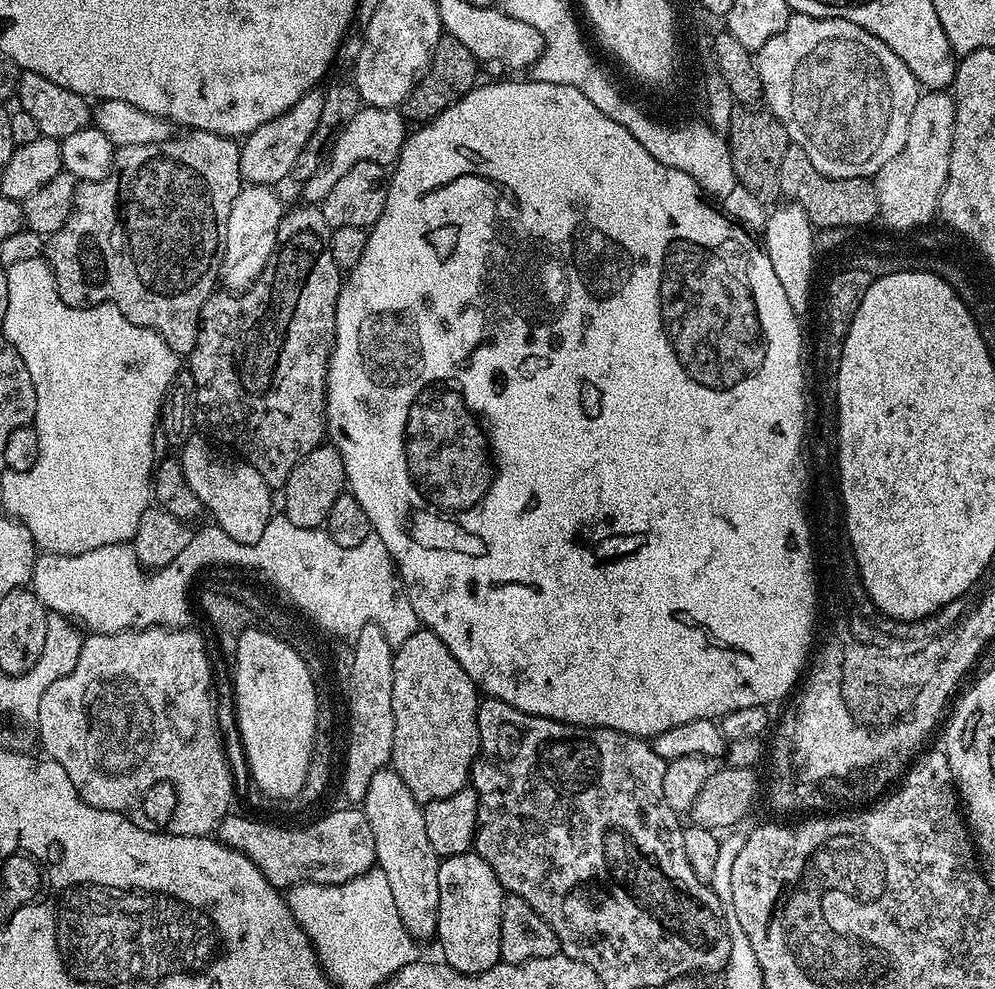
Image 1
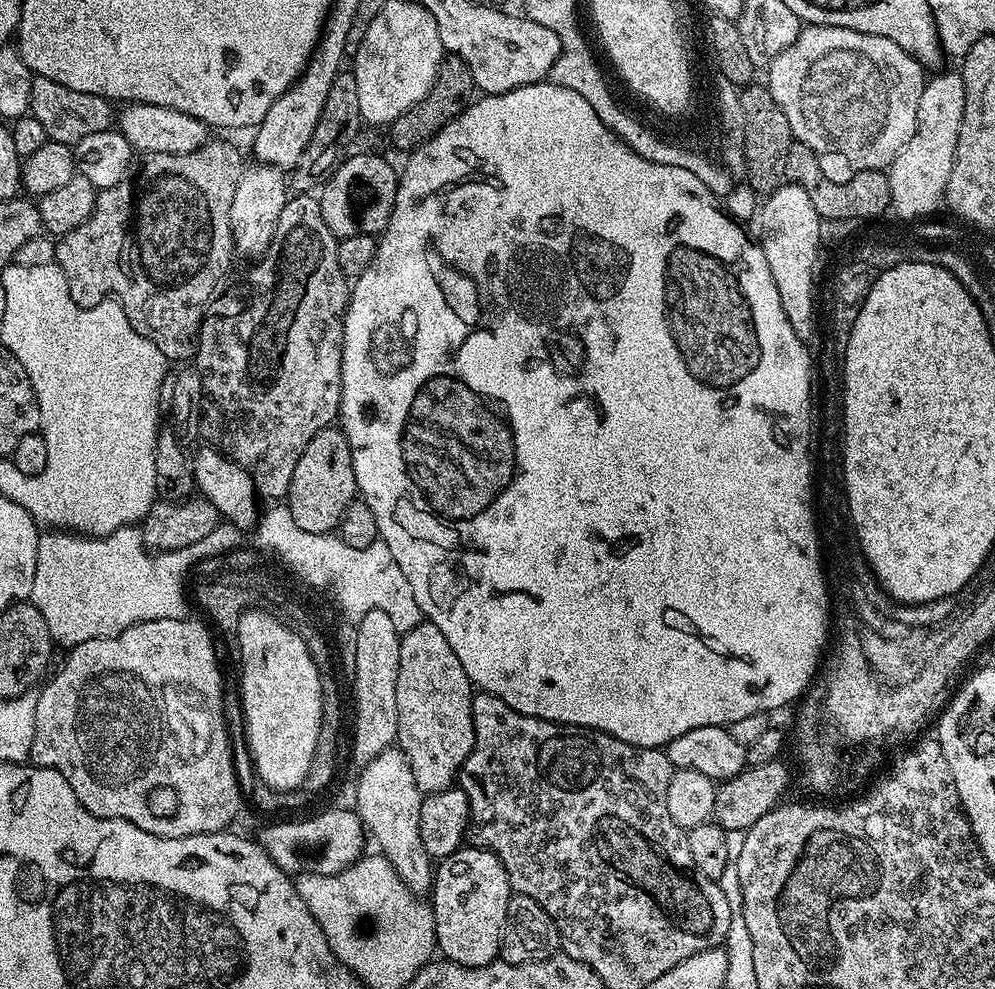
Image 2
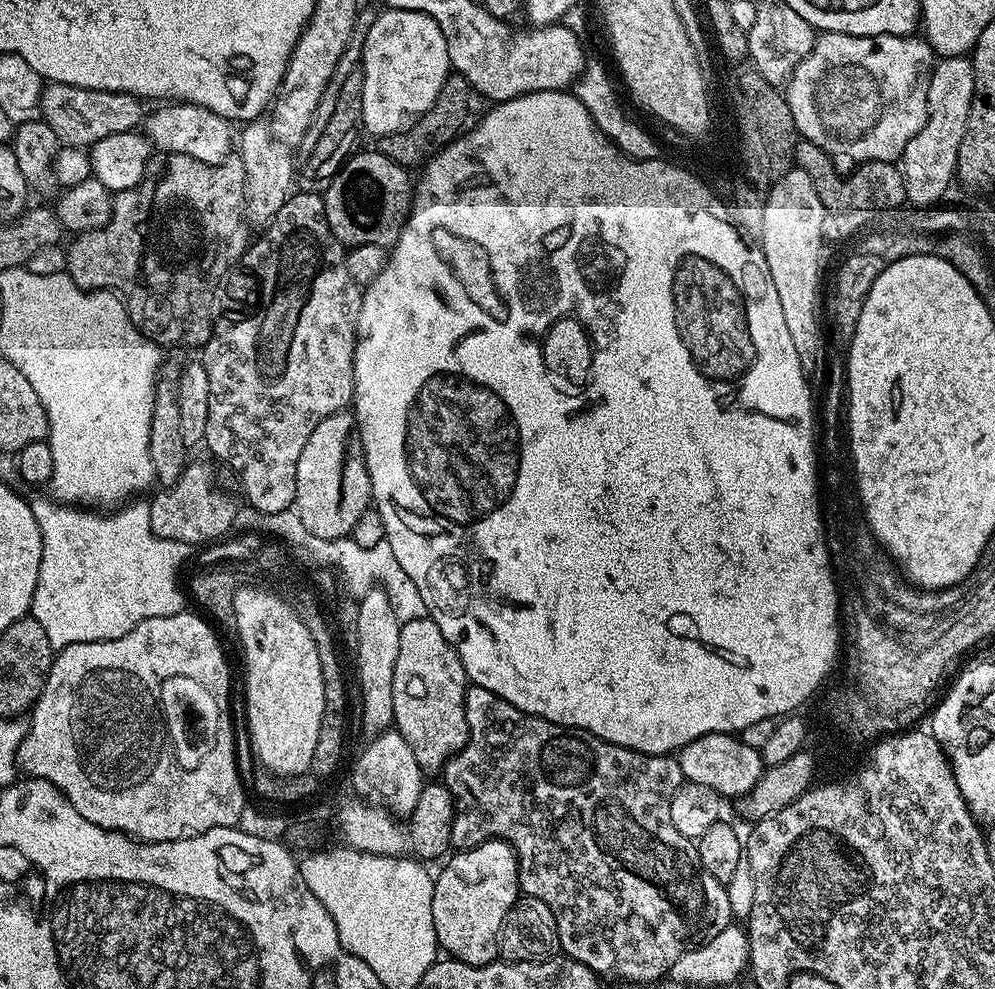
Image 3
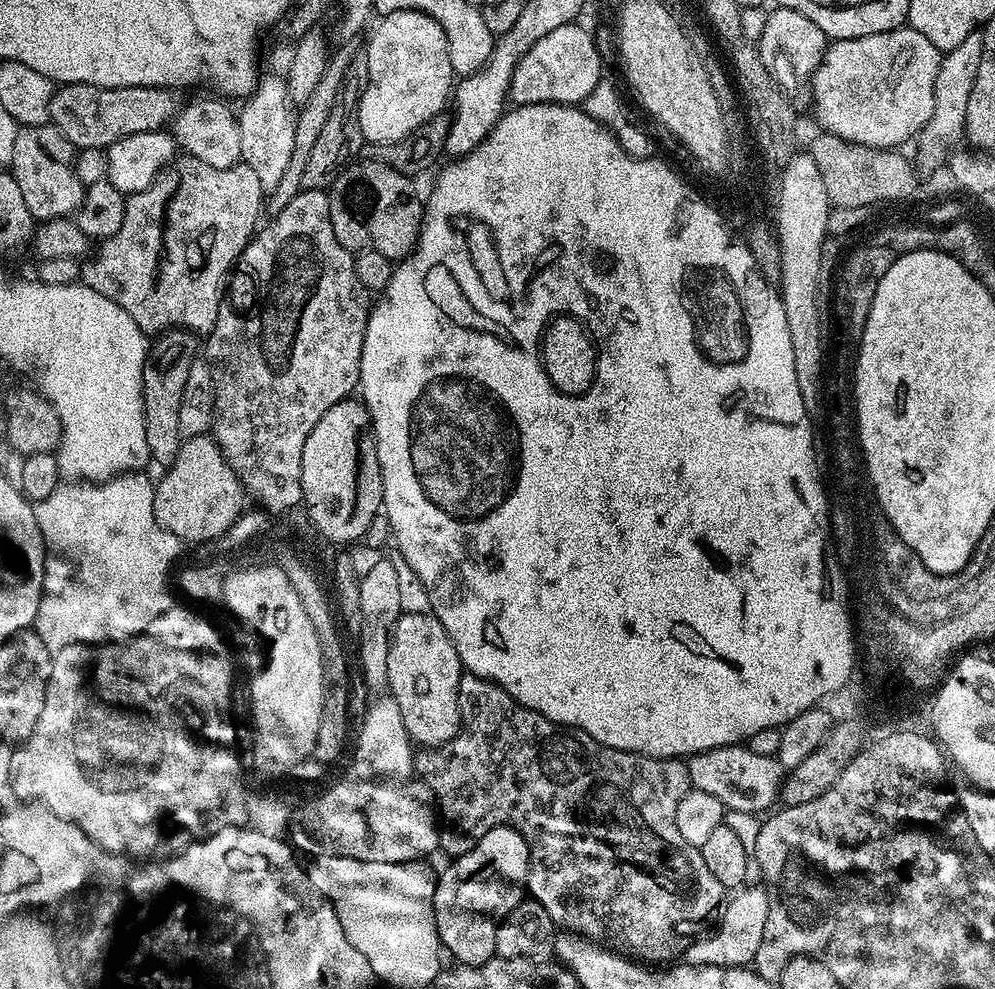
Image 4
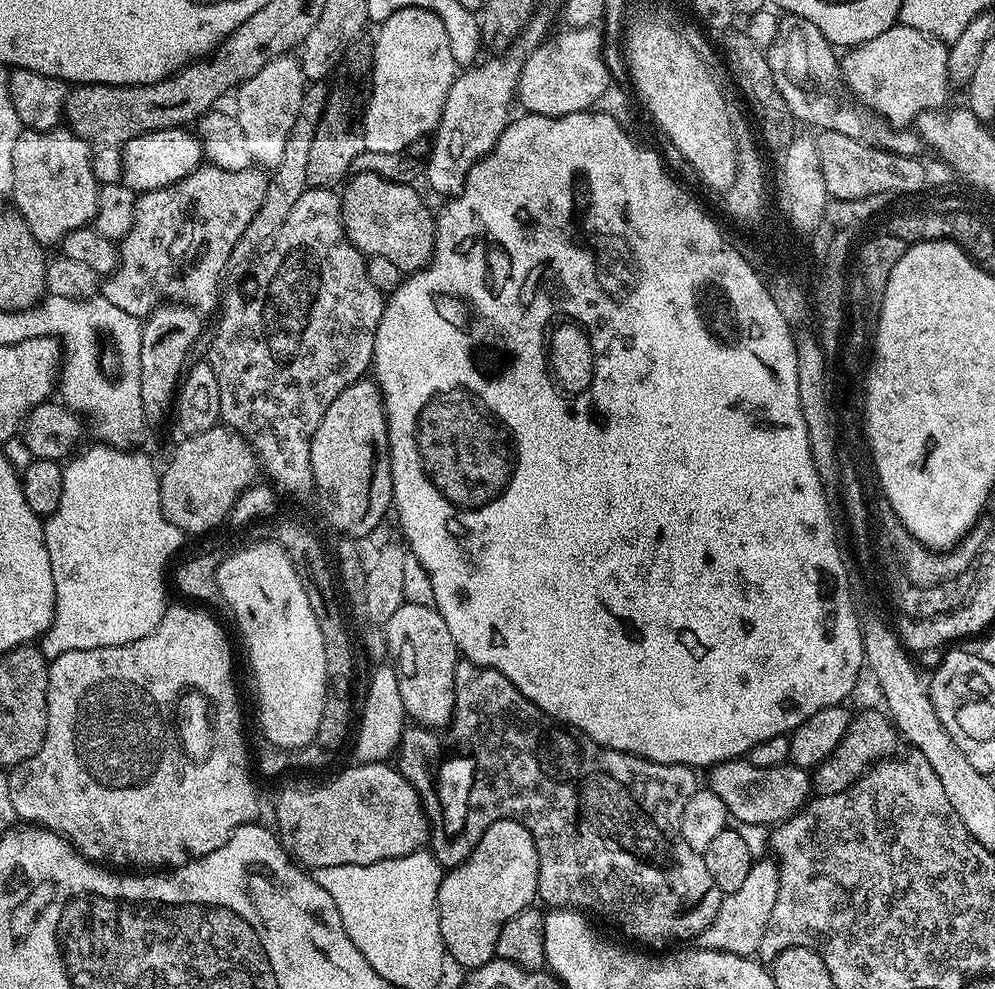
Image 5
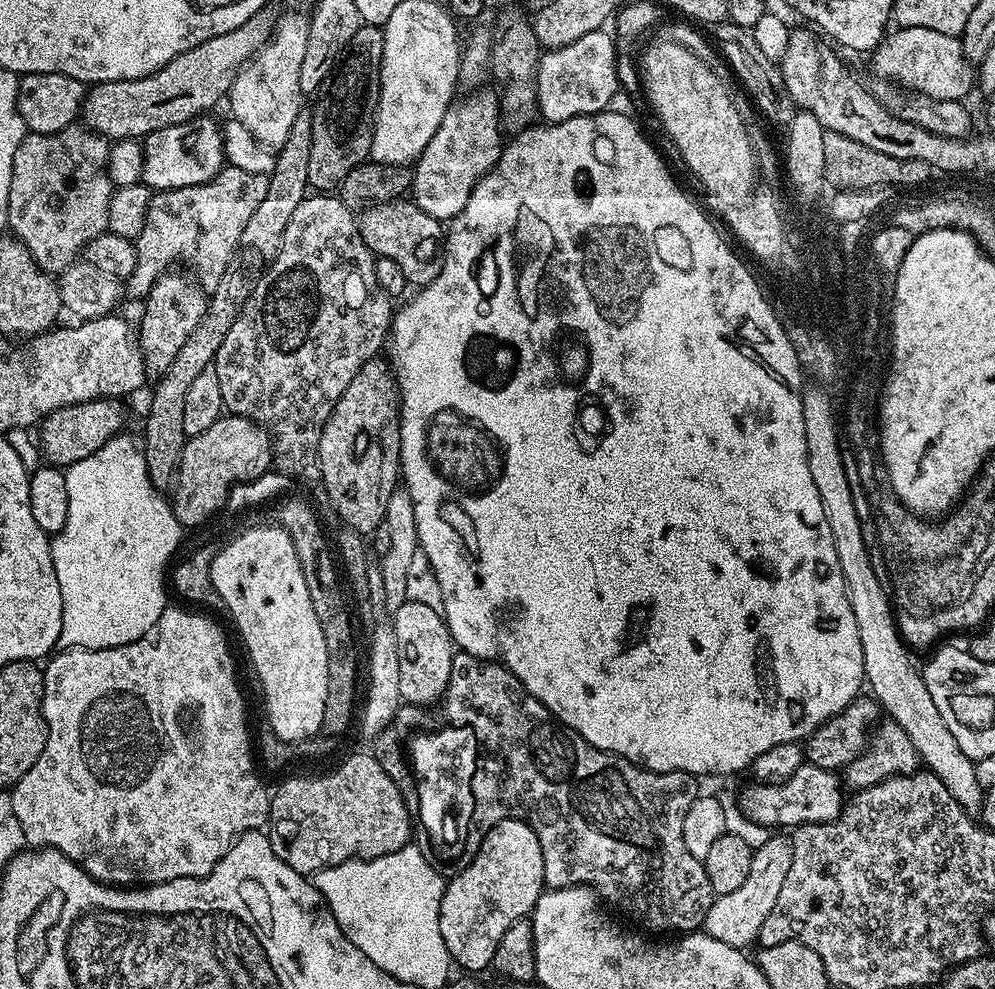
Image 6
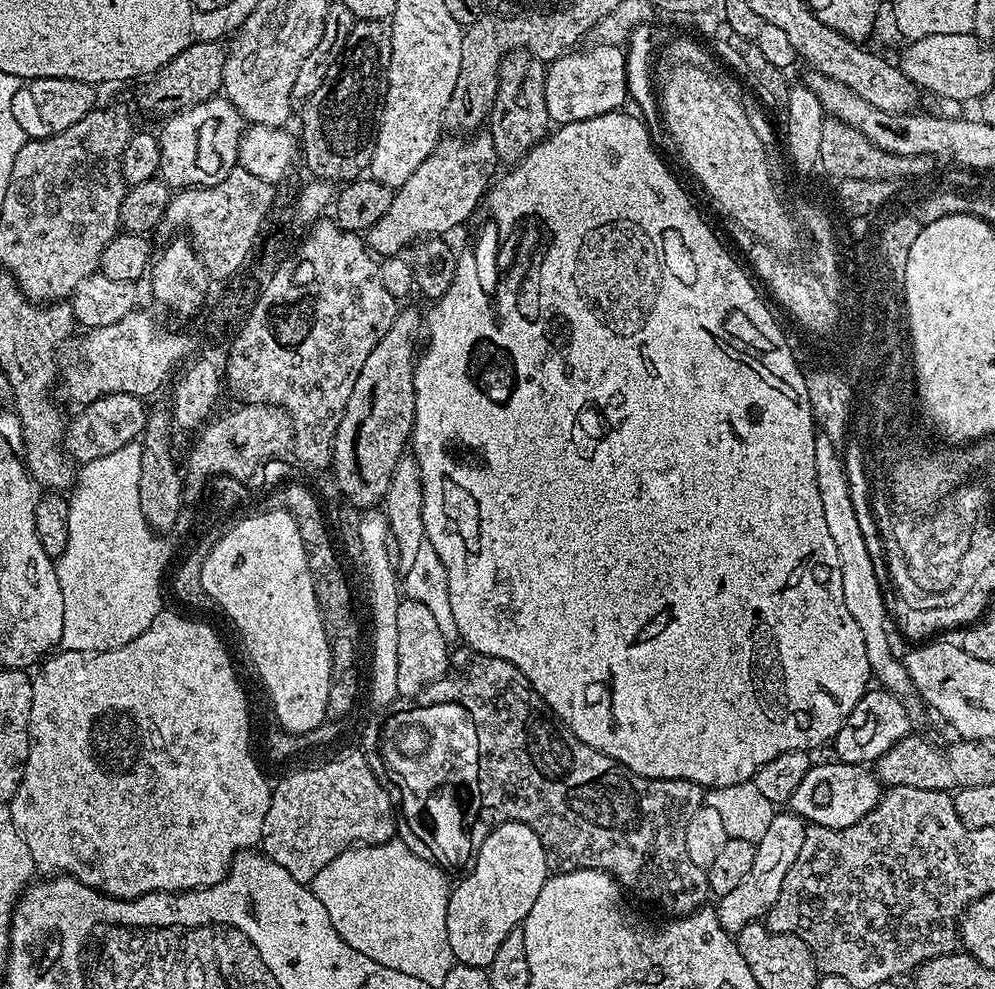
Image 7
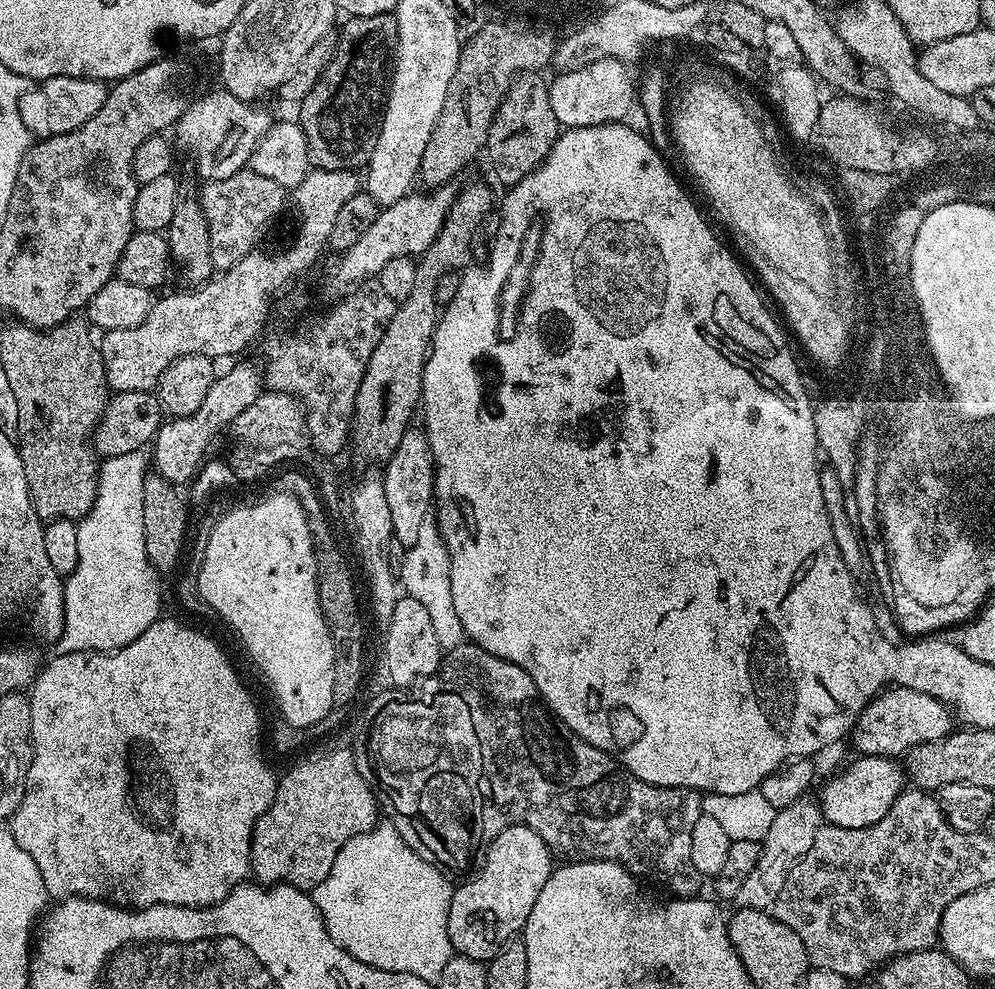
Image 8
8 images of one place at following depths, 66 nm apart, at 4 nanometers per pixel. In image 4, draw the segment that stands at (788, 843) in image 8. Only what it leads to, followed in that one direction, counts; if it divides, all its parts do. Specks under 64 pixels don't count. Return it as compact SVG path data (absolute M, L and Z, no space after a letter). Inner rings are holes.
M744 886L733 896L736 897L733 900L731 897L719 913L718 923L715 925L715 928L717 927L716 933L714 933L714 928L711 934L693 940L692 945L682 953L683 963L709 964L723 968L743 968L755 961L758 946L762 944L762 934L768 913L767 891L760 886Z

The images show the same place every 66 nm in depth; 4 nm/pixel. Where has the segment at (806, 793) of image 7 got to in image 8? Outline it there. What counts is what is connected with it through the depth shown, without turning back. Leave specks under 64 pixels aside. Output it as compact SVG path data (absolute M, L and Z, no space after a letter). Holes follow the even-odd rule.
M886 756L855 757L849 768L844 768L818 795L821 817L827 823L843 828L865 828L874 826L882 818L886 818L886 810L894 806L894 802L906 788L906 772L900 768L895 759Z

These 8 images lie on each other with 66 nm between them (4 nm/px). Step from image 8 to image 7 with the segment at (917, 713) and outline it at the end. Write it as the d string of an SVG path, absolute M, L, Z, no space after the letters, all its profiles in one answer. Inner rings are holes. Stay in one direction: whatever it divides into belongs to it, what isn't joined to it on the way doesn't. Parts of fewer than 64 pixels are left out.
M883 686L869 687L862 698L858 698L858 706L850 710L846 722L842 722L838 734L830 742L830 748L836 751L835 759L841 764L875 765L882 754L890 750L890 746L902 742L902 738L913 731L912 720L904 703L901 697Z

